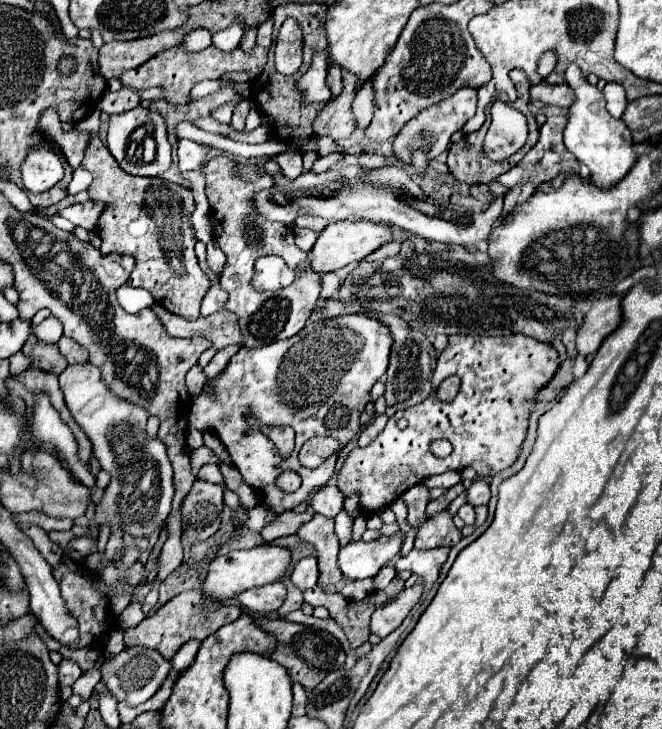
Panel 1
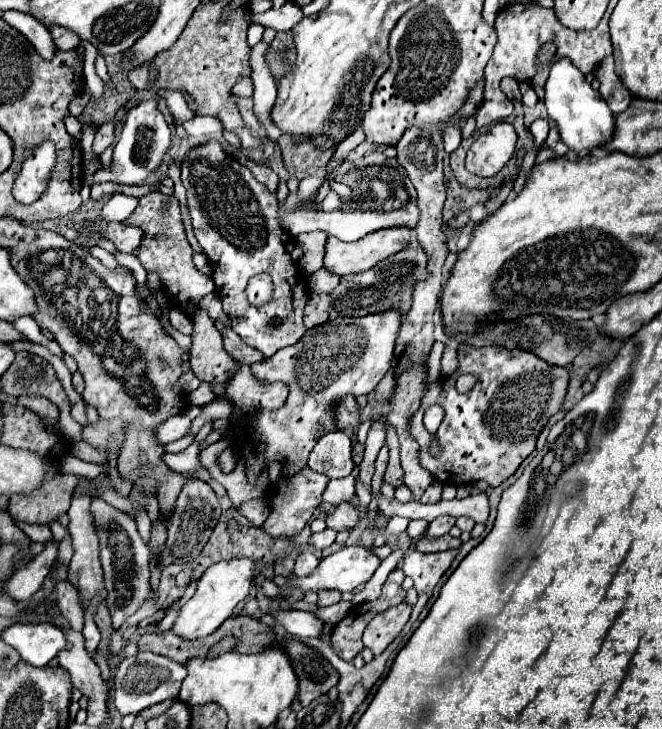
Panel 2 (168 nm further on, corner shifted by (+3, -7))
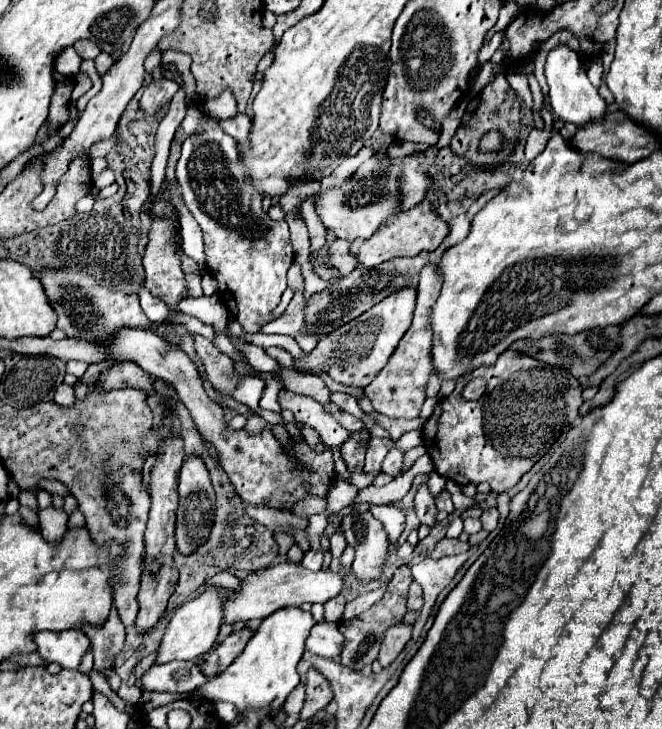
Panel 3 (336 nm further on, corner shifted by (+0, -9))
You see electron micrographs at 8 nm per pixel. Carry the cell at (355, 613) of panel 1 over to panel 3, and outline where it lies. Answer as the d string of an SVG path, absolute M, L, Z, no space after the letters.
M409 566L397 568L395 576L391 578L391 582L387 586L385 596L379 602L375 602L367 612L363 612L363 614L359 614L359 616L355 616L351 620L343 620L339 624L339 630L345 636L345 646L343 646L343 652L341 652L341 664L343 666L361 672L365 666L373 664L373 660L379 654L379 646L383 642L383 634L387 632L387 628L393 626L393 624L403 622L403 616L407 612L405 602L407 602L407 592L409 592L411 582L413 582L413 576L411 576Z

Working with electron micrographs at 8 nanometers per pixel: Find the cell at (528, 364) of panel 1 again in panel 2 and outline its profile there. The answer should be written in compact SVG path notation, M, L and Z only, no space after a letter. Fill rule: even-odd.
M468 344L458 346L458 370L450 376L438 378L428 386L418 412L410 420L410 436L420 446L420 464L442 484L468 484L486 480L488 486L502 484L524 458L534 450L538 432L554 416L564 400L568 386L568 368L552 366L532 352L506 350L500 346L474 348ZM460 374L476 376L470 392L458 394L454 390ZM430 404L440 404L446 412L438 432L432 436L424 424L422 414ZM436 438L442 446L440 456L430 456L430 440Z

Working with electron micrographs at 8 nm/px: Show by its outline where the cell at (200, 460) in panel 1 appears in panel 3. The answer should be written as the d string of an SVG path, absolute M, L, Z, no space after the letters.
M245 504L247 514L257 520L259 524L263 524L267 530L271 530L273 534L279 532L291 532L291 530L305 530L307 528L307 520L301 516L295 516L291 512L281 512L281 510L273 510L273 508L253 508L251 504Z

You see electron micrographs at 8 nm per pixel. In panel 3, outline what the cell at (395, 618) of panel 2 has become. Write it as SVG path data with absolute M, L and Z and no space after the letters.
M395 624L387 630L385 640L381 644L381 652L379 652L379 662L383 668L387 668L405 648L405 644L411 640L411 626L409 624Z

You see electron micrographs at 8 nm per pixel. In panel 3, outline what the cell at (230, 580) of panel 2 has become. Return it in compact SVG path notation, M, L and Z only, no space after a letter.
M209 588L201 596L187 600L181 608L177 608L177 612L173 614L173 618L165 628L165 634L153 664L165 664L171 660L195 660L201 654L205 654L213 646L219 634L219 628L223 624L223 598L225 594L221 594L217 588Z

